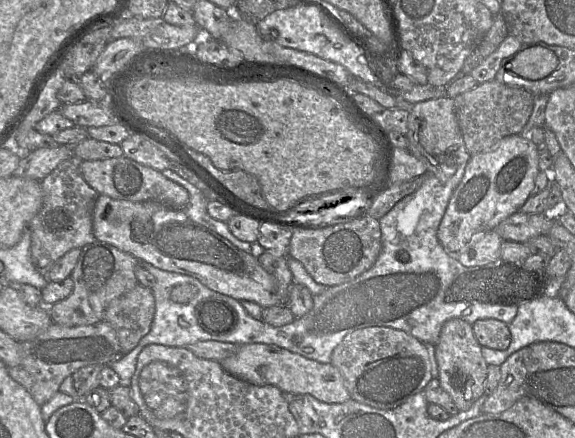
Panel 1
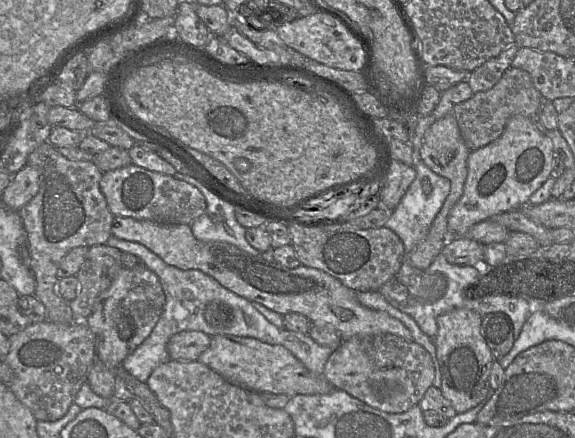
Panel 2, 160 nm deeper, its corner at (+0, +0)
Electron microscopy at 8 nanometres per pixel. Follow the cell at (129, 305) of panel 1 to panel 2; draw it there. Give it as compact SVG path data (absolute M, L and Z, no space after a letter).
M123 267L110 287L95 302L86 324L97 336L97 358L110 369L117 369L152 333L165 306L165 293L153 271Z

